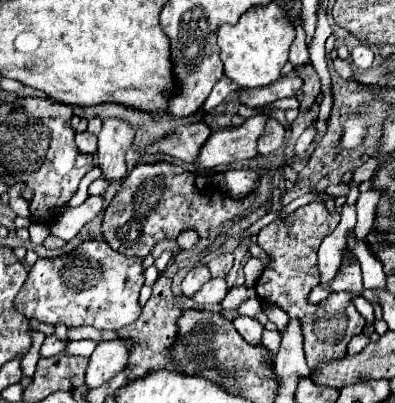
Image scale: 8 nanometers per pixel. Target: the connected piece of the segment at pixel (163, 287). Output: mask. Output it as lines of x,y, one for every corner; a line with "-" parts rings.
160,276
156,280
156,284
152,286
152,296
150,300
144,304
142,314
136,322
120,328
120,330
96,330
92,326
80,326
80,328
70,328
70,340
82,340
82,338
90,338
94,342
100,340
112,340
112,338
132,338
136,340
136,354
130,356
130,374
132,376
144,376
150,370
160,370
160,368
172,368
174,362
168,360
168,348
176,336
176,318
180,316
180,308
174,304
174,294
170,290
170,278

